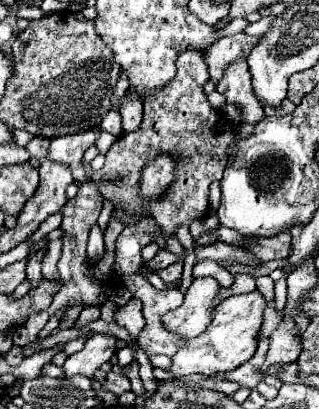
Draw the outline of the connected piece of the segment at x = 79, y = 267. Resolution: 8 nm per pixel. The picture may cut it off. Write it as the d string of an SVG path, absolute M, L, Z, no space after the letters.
M93 179L81 183L79 187L79 193L75 195L75 199L69 199L63 207L61 207L61 215L63 215L63 221L61 221L61 231L63 231L63 255L57 263L57 269L59 269L59 275L61 275L61 281L63 281L63 287L61 291L53 297L53 303L49 307L49 315L57 315L61 311L61 321L65 319L67 311L71 307L77 307L77 305L83 305L83 307L89 307L89 305L103 305L108 300L111 289L106 285L105 281L101 281L94 276L85 277L85 261L87 261L87 253L85 253L85 247L87 247L87 237L89 237L89 231L91 231L91 225L97 223L97 217L101 213L101 207L103 207L103 195L101 191L97 189L97 183Z

